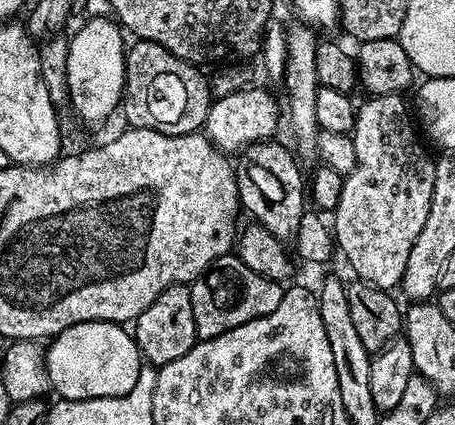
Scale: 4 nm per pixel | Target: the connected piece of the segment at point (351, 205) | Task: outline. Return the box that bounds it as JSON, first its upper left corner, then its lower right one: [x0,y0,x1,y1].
[332,95,436,291]

